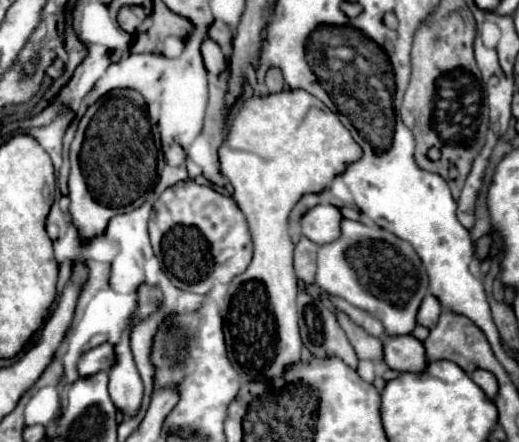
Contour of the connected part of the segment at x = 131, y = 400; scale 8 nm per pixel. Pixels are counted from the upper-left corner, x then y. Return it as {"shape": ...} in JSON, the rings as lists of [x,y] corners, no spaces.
{"shape":[[[127,331],[121,335],[121,341],[115,345],[117,363],[109,371],[109,395],[115,407],[125,417],[135,417],[141,409],[143,399],[143,383],[137,373],[133,355],[129,353]]]}

